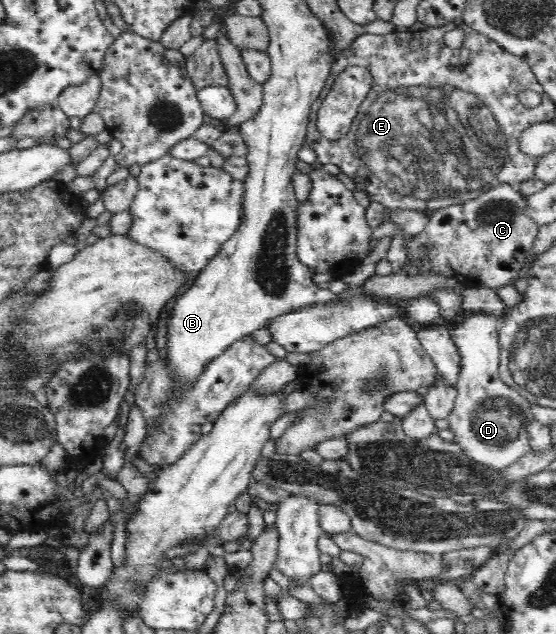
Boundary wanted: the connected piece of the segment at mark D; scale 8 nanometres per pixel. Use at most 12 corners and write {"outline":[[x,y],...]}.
{"outline":[[502,317],[451,326],[462,370],[446,428],[465,458],[504,470],[535,418],[499,373]]}

